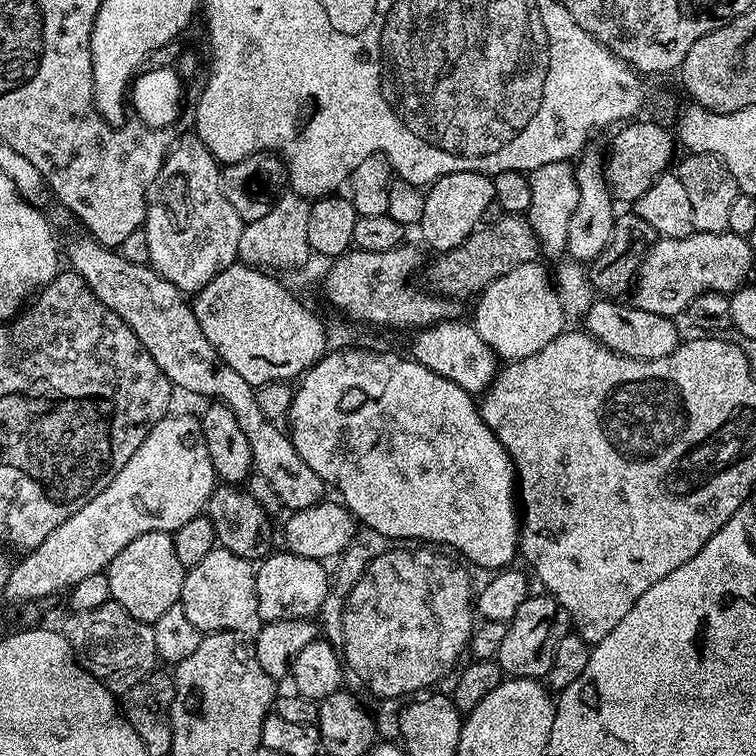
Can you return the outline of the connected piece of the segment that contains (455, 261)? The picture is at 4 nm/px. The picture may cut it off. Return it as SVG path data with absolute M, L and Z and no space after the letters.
M505 214L498 222L484 224L471 232L458 246L449 252L441 252L423 269L428 279L426 285L429 293L445 297L449 300L464 302L467 296L479 297L490 282L502 278L502 274L510 274L514 266L531 264L541 255L540 243L530 226L527 215Z

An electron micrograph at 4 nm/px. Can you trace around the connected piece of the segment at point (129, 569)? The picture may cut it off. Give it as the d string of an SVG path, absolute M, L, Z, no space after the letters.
M147 532L134 538L122 554L108 563L106 571L112 600L134 618L155 622L170 610L170 606L180 603L186 569L178 562L174 542L167 532Z

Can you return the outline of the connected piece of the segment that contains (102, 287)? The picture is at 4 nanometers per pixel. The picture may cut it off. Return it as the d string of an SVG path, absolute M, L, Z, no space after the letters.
M87 234L76 236L69 242L66 260L67 263L68 260L72 263L69 264L71 271L77 272L88 283L92 293L107 308L114 310L114 314L118 314L118 318L122 318L122 322L126 326L130 326L130 330L134 330L134 334L138 334L138 342L142 342L142 346L146 346L150 358L154 358L154 362L158 362L158 370L162 370L162 374L166 374L166 378L173 386L179 391L181 388L184 392L193 392L196 396L209 396L207 398L209 401L225 404L232 411L239 428L242 429L242 434L246 434L246 442L250 442L250 454L255 475L257 477L260 475L268 483L269 490L288 507L288 510L292 512L306 510L325 499L326 485L322 477L314 474L314 470L310 470L310 466L306 466L306 462L292 445L291 435L283 427L268 420L266 414L262 414L262 409L258 407L256 388L253 384L246 382L246 378L242 378L242 374L238 374L238 370L230 367L220 357L218 350L214 350L214 346L210 346L210 342L206 342L206 334L202 334L202 326L198 326L198 318L194 318L194 310L189 297L181 292L178 286L174 286L166 278L159 276L155 268L148 264L126 262L126 258L121 256L119 251L104 247L103 244L93 240Z

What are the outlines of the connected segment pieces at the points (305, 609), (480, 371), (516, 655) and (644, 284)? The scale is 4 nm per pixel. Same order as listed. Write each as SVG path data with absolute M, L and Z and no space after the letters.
M287 550L279 551L265 556L255 569L256 597L261 621L307 620L315 617L330 600L329 569L319 560L302 558Z
M463 319L444 320L440 324L432 324L428 328L419 329L412 340L411 359L417 360L422 366L434 370L442 378L448 378L462 390L473 394L483 394L492 385L498 371L498 357L496 353L478 338L475 328Z
M529 594L526 602L518 606L518 614L514 614L514 618L507 621L506 638L502 638L502 646L498 646L494 657L505 677L521 676L527 680L540 680L547 677L550 662L554 662L554 650L562 635L560 620L567 621L568 612L553 596L539 595Z
M692 231L686 238L657 239L640 261L630 300L635 307L650 310L650 314L679 317L689 302L703 292L731 294L749 283L754 253L745 237L733 232L706 234Z

